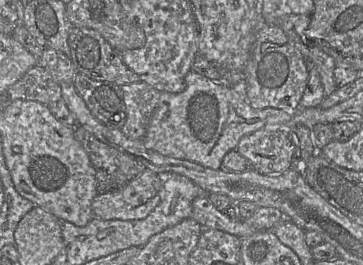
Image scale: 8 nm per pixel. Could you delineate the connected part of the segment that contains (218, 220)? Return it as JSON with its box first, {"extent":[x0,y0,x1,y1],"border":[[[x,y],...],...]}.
{"extent":[192,194,256,238],"border":[[[207,194],[199,195],[193,200],[192,218],[202,228],[221,230],[240,238],[245,238],[256,232],[244,220],[234,220],[218,210],[210,201]]]}

